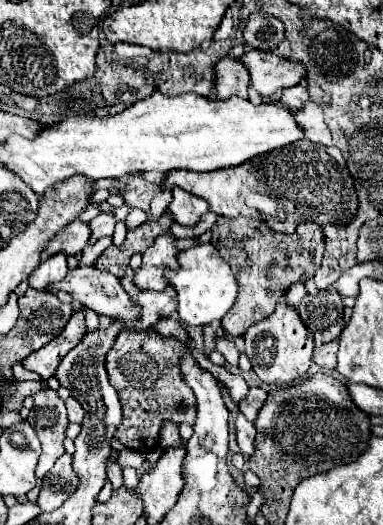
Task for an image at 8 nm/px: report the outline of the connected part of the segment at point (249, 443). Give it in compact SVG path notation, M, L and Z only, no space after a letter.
M239 414L237 420L235 420L235 430L237 430L237 444L241 448L241 452L245 456L251 456L253 454L253 442L255 442L255 426L243 416Z

